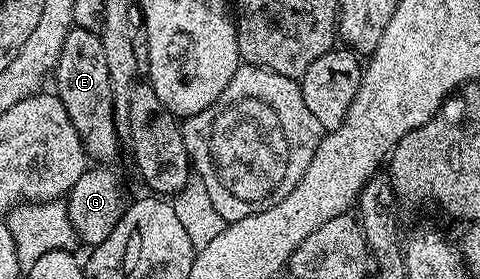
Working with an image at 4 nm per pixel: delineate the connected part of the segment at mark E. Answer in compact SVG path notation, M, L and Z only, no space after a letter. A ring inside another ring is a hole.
M74 27L64 39L64 47L58 56L58 65L52 74L52 81L58 84L56 95L72 119L72 127L86 148L87 158L98 163L110 163L118 153L118 129L114 120L114 100L108 75L108 63L104 59L102 38L93 28Z

